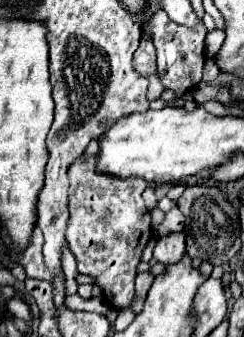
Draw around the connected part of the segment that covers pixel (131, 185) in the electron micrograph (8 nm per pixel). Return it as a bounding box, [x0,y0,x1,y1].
[66,156,152,308]

